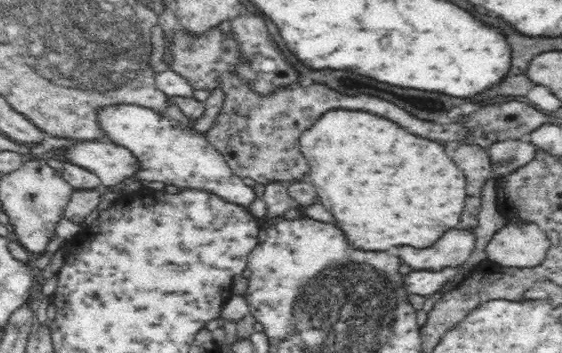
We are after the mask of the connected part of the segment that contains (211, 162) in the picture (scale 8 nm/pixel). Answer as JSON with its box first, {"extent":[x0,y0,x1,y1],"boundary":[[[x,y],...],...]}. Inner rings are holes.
{"extent":[106,107,258,206],"boundary":[[[118,107],[106,115],[106,127],[114,135],[114,144],[120,144],[140,162],[140,171],[134,175],[136,181],[162,181],[176,185],[181,190],[192,188],[220,196],[241,206],[249,206],[258,195],[252,186],[244,184],[227,164],[224,156],[207,140],[204,133],[186,128],[163,114],[155,113],[147,107]]]}

